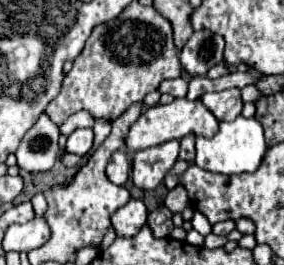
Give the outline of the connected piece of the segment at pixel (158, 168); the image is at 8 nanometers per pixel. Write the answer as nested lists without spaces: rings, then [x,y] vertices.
[[[167,141],[149,149],[141,149],[133,157],[131,179],[135,187],[143,191],[153,191],[167,171],[173,167],[179,155],[179,141]]]

